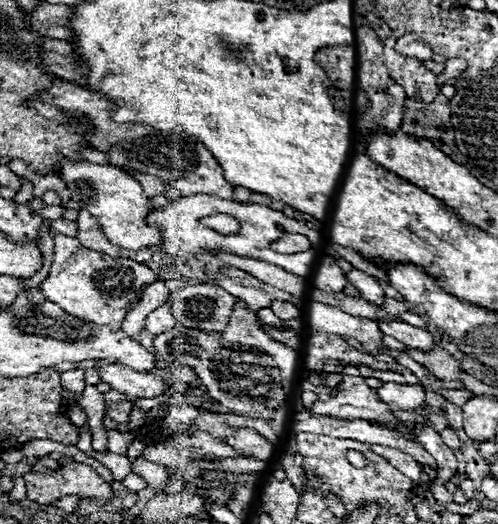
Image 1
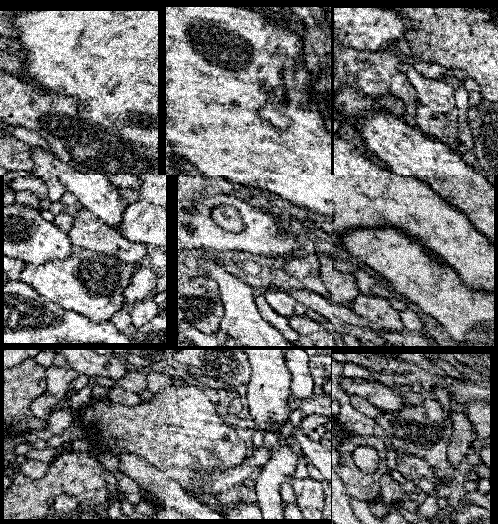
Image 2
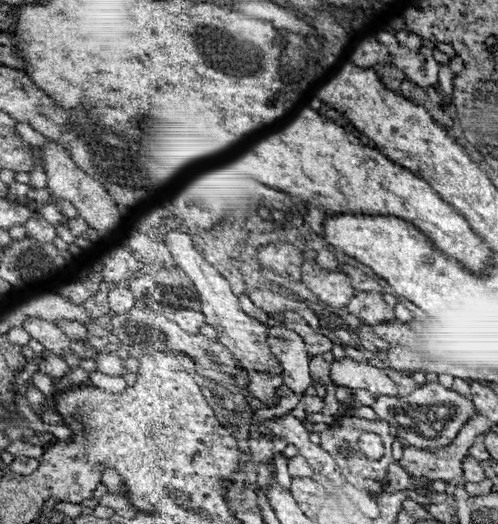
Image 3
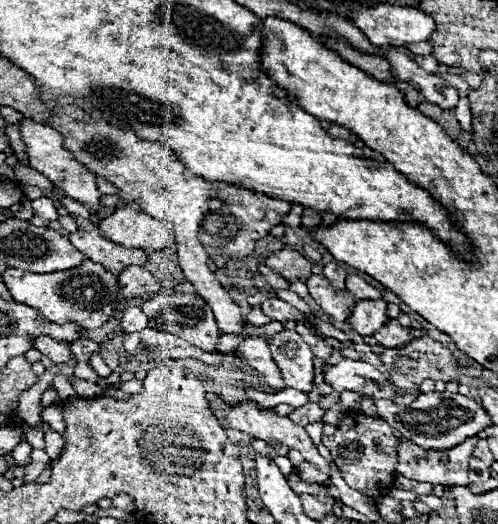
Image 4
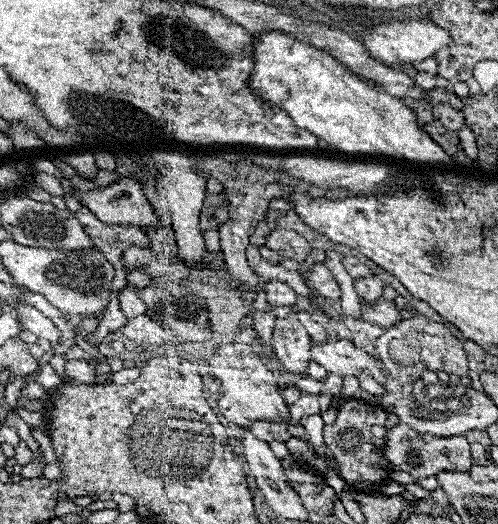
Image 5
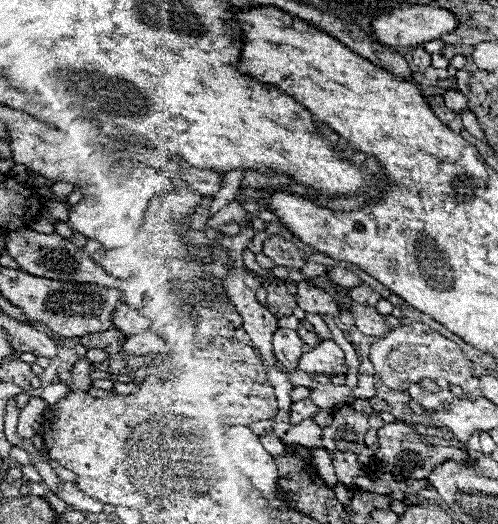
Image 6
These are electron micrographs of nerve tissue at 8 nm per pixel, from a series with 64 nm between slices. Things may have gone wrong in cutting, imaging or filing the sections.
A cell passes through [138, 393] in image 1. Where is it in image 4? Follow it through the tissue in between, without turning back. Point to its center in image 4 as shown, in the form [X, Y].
[59, 353]

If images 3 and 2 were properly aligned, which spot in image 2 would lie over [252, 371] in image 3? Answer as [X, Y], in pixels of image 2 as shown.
[257, 372]

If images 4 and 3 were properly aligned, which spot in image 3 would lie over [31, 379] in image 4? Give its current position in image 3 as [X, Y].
[14, 357]

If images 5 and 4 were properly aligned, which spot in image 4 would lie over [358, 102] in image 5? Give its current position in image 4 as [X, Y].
[358, 85]

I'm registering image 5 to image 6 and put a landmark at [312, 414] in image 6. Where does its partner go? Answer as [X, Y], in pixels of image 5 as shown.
[315, 410]

